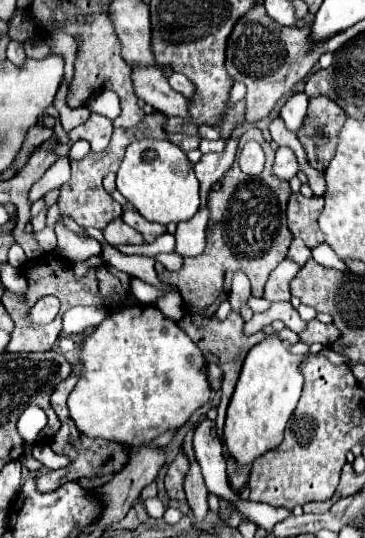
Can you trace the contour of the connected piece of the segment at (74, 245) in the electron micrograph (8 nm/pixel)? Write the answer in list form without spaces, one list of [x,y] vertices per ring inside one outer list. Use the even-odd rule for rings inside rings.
[[[57,221],[57,225],[53,229],[55,229],[55,235],[57,235],[57,247],[65,253],[65,257],[71,263],[87,261],[91,257],[99,257],[101,255],[103,245],[97,239],[83,237],[83,235],[77,235],[77,233],[69,231],[63,225],[63,221]]]

